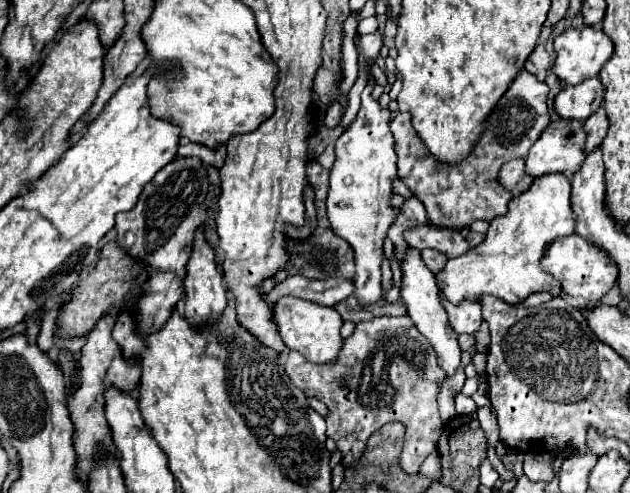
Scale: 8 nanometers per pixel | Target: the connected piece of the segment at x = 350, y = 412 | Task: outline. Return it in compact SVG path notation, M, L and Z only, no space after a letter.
M375 317L357 323L353 335L343 341L337 361L327 365L309 363L301 353L289 351L285 371L307 397L317 397L329 407L327 437L337 443L345 467L359 463L369 435L391 421L401 421L407 429L399 457L405 473L415 475L421 461L435 451L435 441L443 431L437 395L447 377L439 369L431 343L419 333L411 317Z

